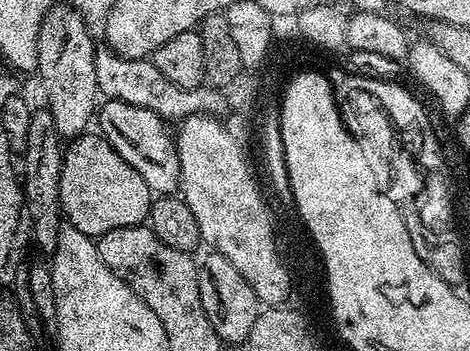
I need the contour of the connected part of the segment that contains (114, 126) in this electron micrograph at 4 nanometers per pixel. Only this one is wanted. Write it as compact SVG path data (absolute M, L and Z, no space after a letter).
M108 99L98 109L99 132L146 179L148 188L156 195L172 195L177 192L180 179L180 164L176 142L170 129L167 129L165 118L159 117L153 109L128 103L126 101Z

